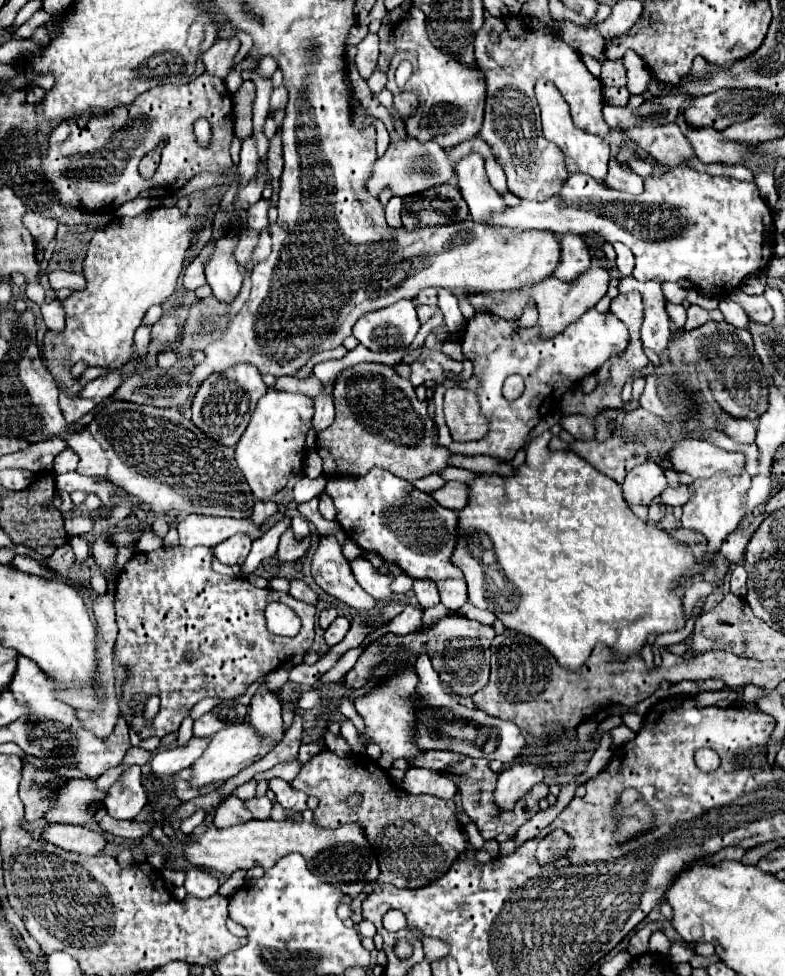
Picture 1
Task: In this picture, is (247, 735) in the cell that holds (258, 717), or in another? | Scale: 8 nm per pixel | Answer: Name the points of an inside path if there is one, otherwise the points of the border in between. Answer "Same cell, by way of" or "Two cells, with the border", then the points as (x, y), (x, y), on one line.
Two cells, with the border (247, 721), (249, 721), (249, 724), (251, 724), (253, 728), (257, 729), (257, 732), (261, 736), (264, 736), (266, 739), (276, 740), (278, 743)

